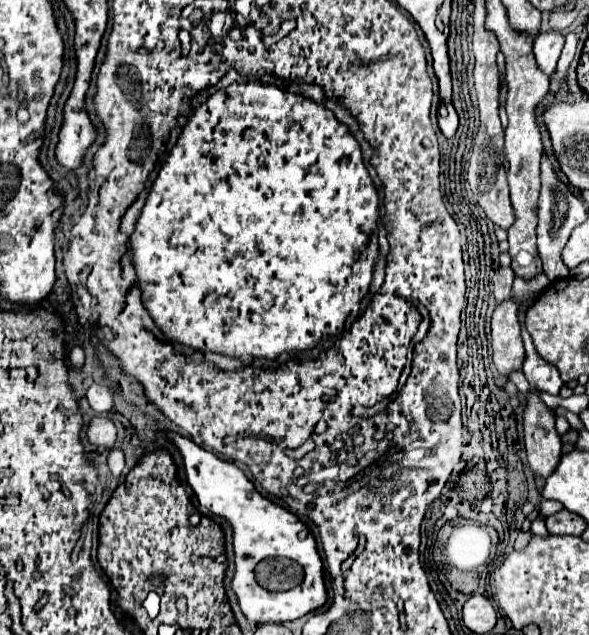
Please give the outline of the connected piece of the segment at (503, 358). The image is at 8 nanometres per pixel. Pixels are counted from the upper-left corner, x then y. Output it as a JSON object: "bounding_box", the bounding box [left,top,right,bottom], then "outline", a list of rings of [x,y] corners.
{"bounding_box":[491,299,525,377],"outline":[[[509,299],[497,305],[491,317],[493,361],[499,375],[505,375],[505,377],[509,377],[513,371],[521,371],[523,359],[525,359],[517,311],[519,311],[519,305],[513,299]]]}

